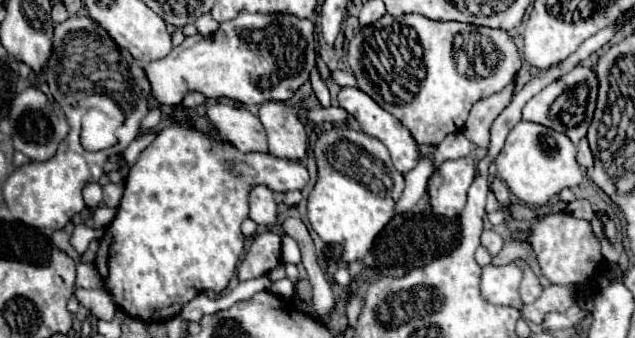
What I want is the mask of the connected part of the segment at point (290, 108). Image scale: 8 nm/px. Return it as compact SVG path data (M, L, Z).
M264 102L258 118L268 134L270 154L284 160L304 160L308 156L308 134L298 104Z

